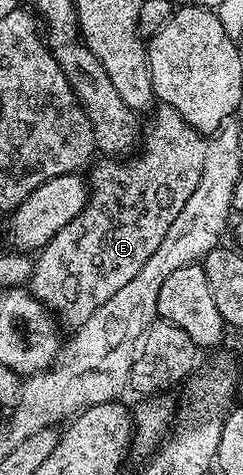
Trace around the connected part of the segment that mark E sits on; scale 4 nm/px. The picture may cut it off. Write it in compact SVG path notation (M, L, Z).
M157 103L151 116L152 121L143 129L138 151L127 161L128 180L112 180L113 161L108 158L97 159L91 165L92 173L86 176L90 191L82 214L78 214L74 222L66 222L66 226L62 226L62 230L58 230L58 234L54 234L54 238L50 238L50 242L46 242L46 246L35 253L31 294L48 307L48 311L65 329L80 328L82 322L86 322L86 318L98 310L98 306L118 294L118 290L122 290L122 286L126 286L126 282L130 282L130 278L134 278L134 274L146 266L150 254L158 250L162 238L166 238L166 230L170 230L182 206L186 206L186 198L194 194L198 178L202 178L208 136L194 130L194 126L190 126L190 122L186 122L186 118L182 118L182 114L178 114L178 110L169 104Z

